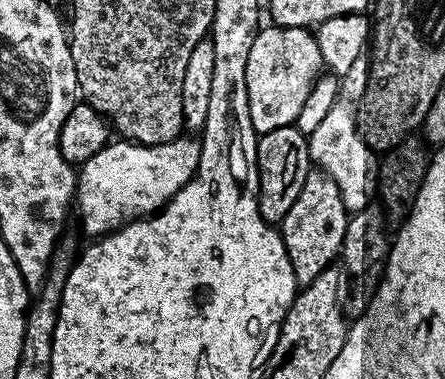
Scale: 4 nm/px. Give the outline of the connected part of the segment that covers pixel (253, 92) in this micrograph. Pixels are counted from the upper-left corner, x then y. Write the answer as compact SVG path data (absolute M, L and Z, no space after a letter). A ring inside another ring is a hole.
M264 26L255 36L253 49L249 49L249 65L245 65L245 89L253 129L264 135L273 129L292 126L323 70L321 51L308 28Z

